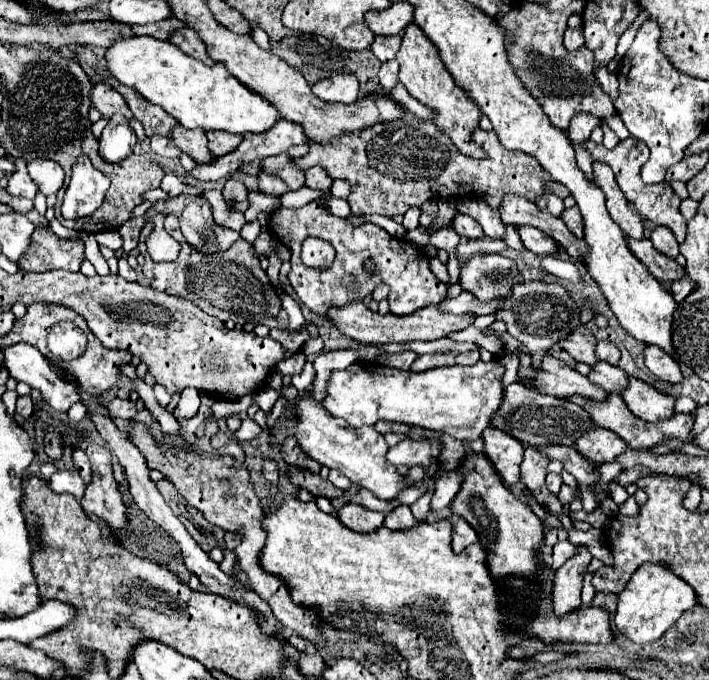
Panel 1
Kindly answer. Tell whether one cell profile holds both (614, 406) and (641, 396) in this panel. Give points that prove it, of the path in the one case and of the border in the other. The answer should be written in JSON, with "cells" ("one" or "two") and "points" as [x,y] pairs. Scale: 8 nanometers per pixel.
{"cells":"two","points":[[621,393],[627,407],[640,420],[659,422],[660,420],[672,418],[674,414]]}

